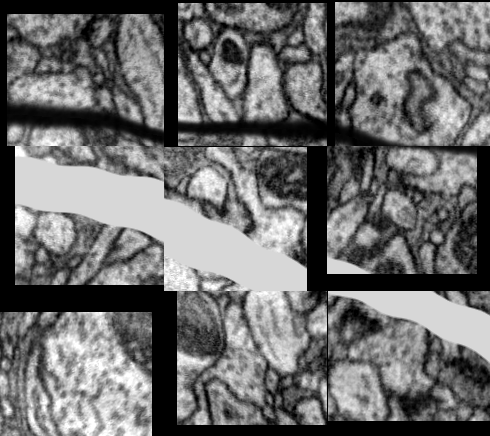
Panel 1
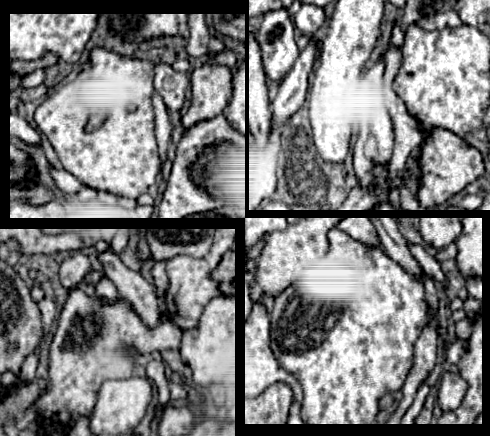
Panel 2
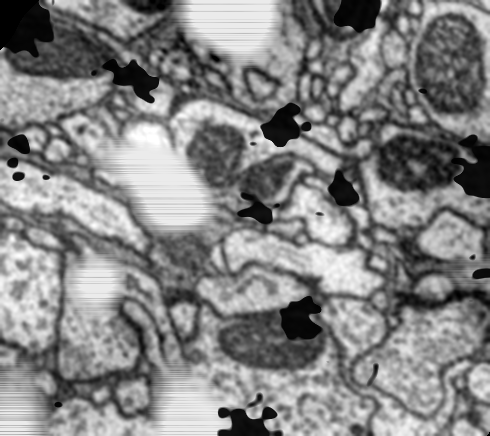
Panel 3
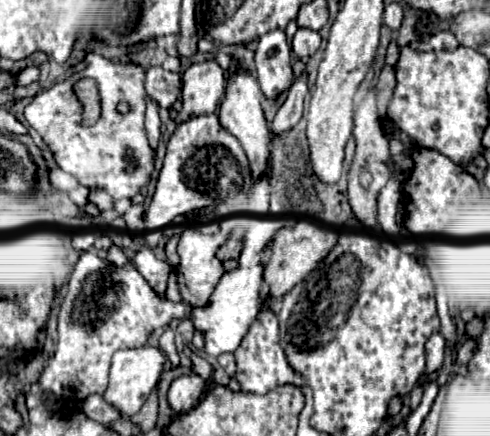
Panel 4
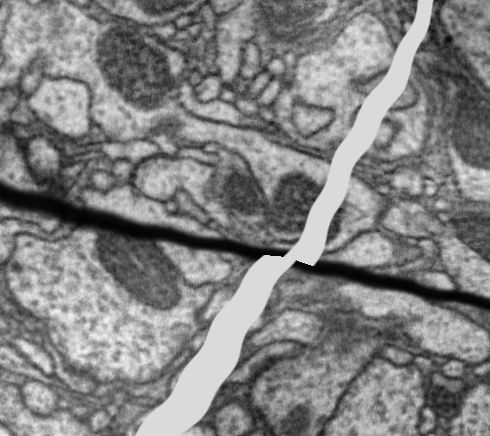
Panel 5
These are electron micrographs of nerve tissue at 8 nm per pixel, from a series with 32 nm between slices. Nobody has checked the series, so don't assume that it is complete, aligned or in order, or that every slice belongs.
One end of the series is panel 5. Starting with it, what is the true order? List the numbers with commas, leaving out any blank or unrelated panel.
5, 3, 4, 2, 1

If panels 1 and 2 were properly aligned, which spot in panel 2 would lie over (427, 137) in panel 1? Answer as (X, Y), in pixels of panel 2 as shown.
(78, 140)

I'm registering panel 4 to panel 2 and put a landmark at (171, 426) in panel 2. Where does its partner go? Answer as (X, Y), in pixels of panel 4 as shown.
(182, 396)

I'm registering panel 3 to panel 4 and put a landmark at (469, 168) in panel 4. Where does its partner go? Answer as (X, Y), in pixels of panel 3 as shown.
(52, 354)

